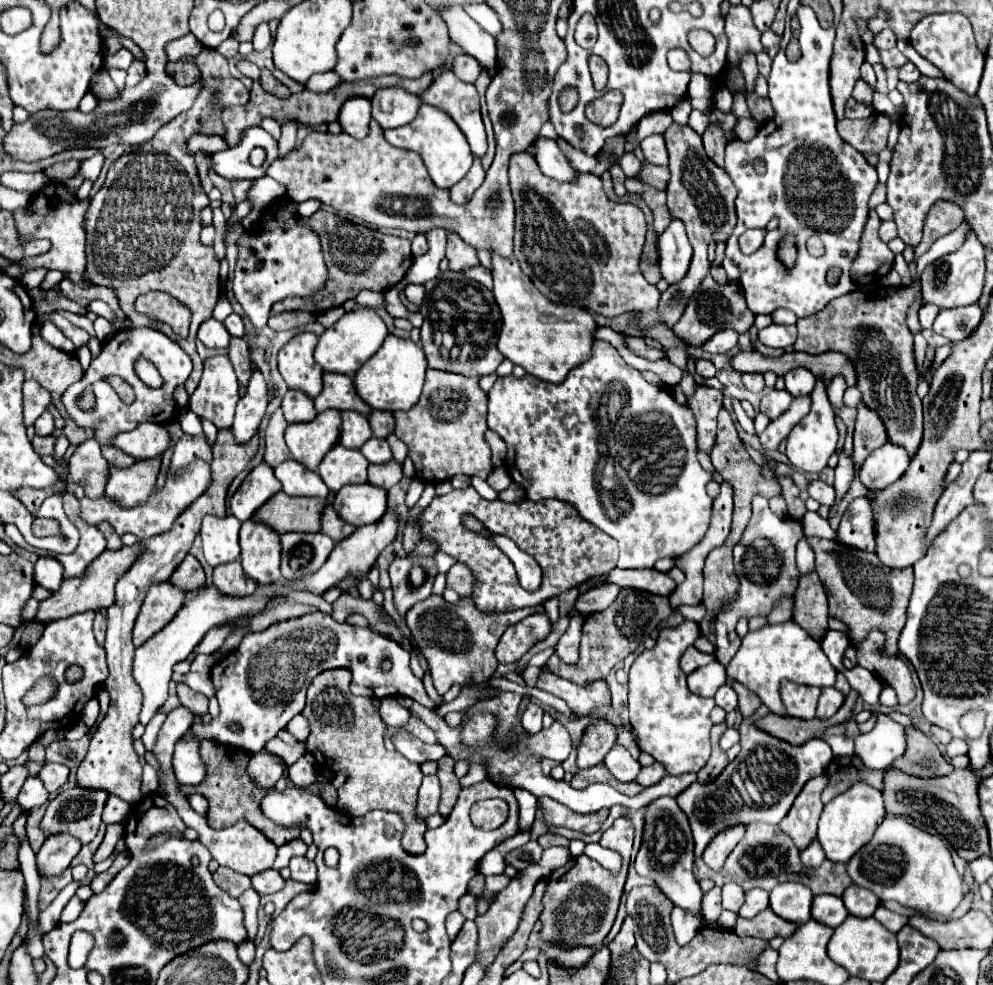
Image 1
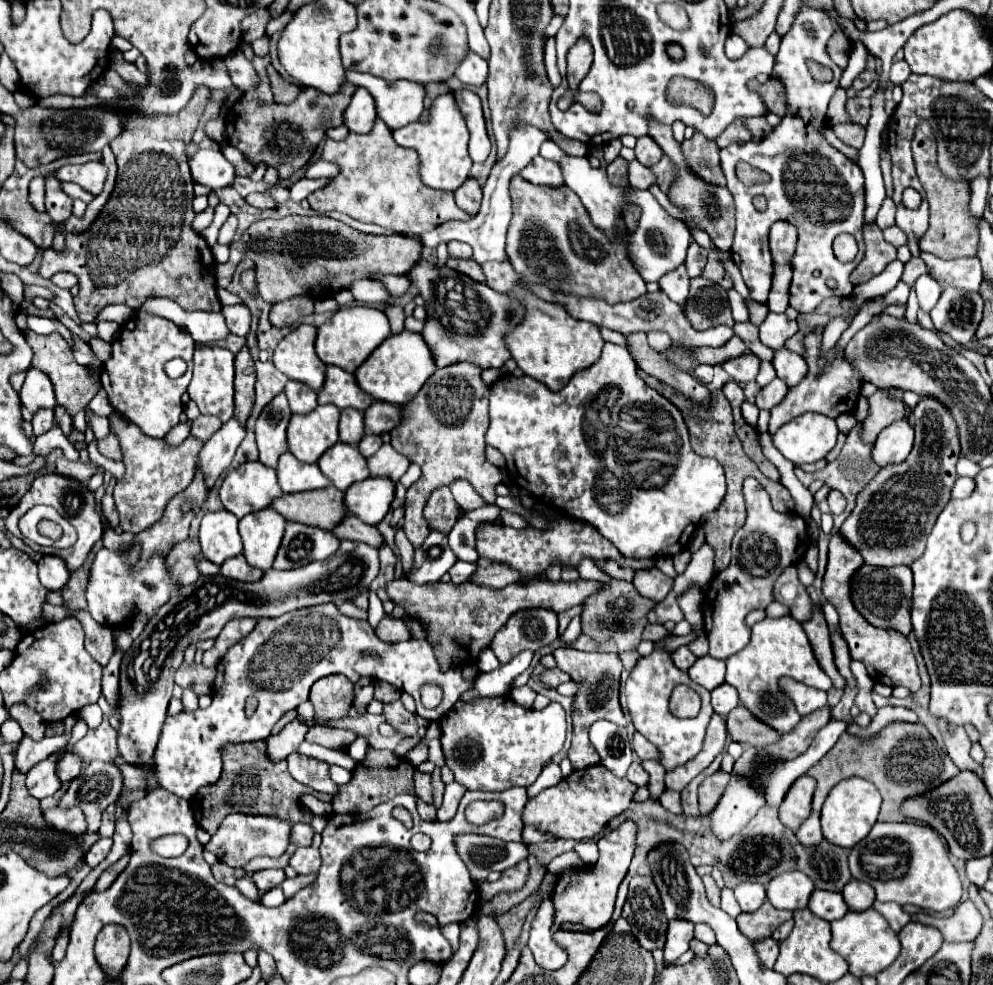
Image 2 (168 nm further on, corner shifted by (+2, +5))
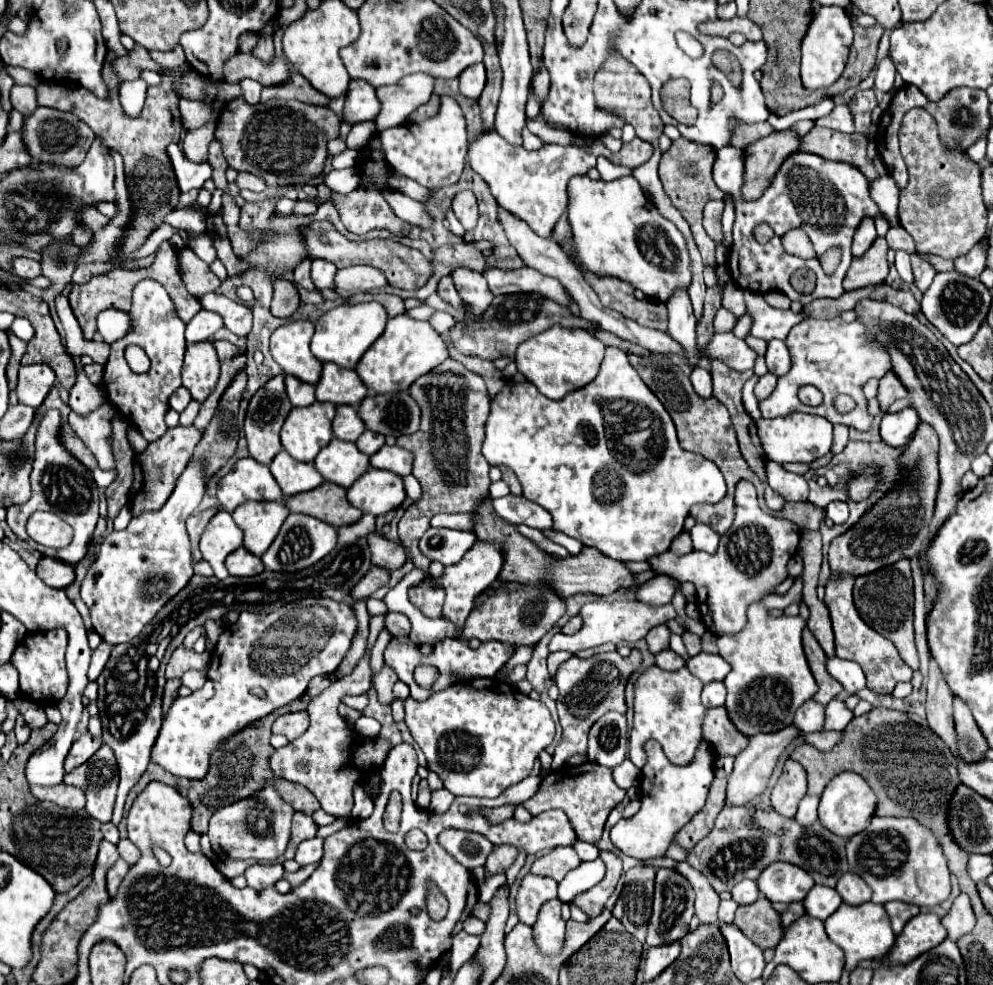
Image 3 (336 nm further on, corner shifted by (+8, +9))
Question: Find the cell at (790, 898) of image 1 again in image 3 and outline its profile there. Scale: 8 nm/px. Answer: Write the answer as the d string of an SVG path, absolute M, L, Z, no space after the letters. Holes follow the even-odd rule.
M775 862L763 870L757 884L759 892L767 900L791 904L791 902L801 902L815 882L799 866L787 862Z

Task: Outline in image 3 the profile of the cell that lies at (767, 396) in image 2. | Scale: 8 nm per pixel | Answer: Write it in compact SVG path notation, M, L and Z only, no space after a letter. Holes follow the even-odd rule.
M769 372L769 374L761 376L759 382L757 382L757 386L755 386L755 396L757 396L757 400L761 402L761 400L769 398L769 394L775 390L775 386L777 386L777 376L775 376L775 374Z

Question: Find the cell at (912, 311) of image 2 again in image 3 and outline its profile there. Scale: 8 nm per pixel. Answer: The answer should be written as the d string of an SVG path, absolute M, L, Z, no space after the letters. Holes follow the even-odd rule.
M897 250L897 254L895 254L895 268L897 268L899 276L901 276L907 284L913 282L912 267L911 264L909 264L909 254L907 254L907 252Z

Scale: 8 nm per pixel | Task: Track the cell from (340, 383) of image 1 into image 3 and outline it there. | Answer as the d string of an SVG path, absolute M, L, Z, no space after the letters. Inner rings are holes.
M329 362L323 364L323 374L315 386L315 394L319 402L359 406L361 400L367 396L367 386L361 382L355 370L339 368Z

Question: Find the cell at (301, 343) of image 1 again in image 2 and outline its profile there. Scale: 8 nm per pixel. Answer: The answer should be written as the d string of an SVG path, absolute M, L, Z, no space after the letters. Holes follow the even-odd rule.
M301 324L289 332L273 354L273 364L287 378L303 382L313 390L319 390L325 380L325 364L315 354L317 328L311 324Z

